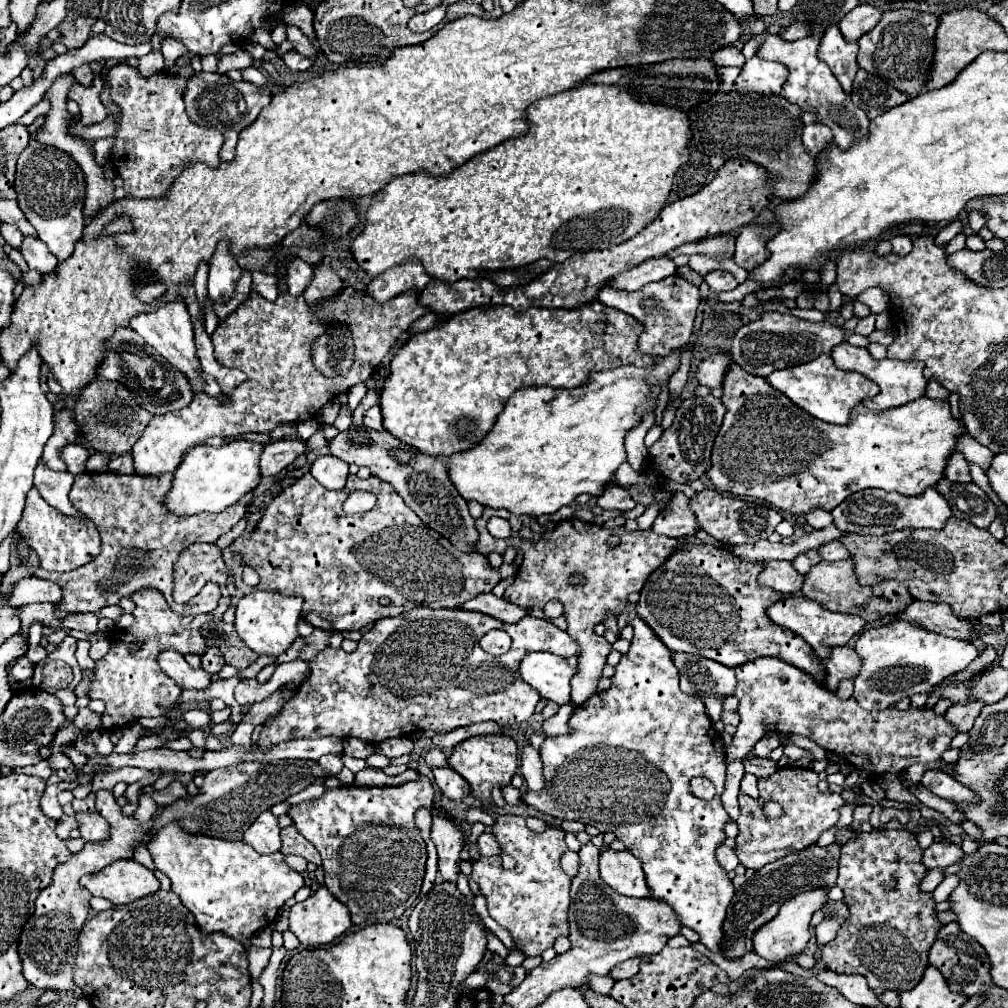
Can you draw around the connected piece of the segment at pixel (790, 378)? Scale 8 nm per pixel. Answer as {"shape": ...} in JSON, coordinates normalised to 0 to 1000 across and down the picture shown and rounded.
{"shape":[[[813,351],[806,359],[766,369],[760,377],[766,385],[770,385],[778,393],[782,393],[798,409],[802,409],[804,413],[813,415],[817,419],[825,419],[825,421],[839,421],[843,407],[849,401],[853,401],[857,395],[871,391],[871,383],[865,377],[861,377],[859,373],[855,373],[851,369],[837,369],[837,367],[829,365],[823,351]]]}

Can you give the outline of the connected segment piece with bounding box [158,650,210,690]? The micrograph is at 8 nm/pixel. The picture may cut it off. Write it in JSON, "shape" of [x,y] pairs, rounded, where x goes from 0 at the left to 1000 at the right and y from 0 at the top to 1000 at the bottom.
{"shape":[[[173,645],[161,647],[157,659],[183,685],[204,685],[208,681],[208,669],[188,663],[183,651],[175,649]]]}

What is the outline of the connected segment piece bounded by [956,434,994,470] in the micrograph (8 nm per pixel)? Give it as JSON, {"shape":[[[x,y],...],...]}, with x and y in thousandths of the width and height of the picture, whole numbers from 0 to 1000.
{"shape":[[[962,431],[952,433],[952,437],[948,440],[948,446],[952,446],[958,452],[960,458],[968,458],[976,466],[982,462],[982,456],[986,452],[978,442],[972,442],[972,438],[968,438]]]}

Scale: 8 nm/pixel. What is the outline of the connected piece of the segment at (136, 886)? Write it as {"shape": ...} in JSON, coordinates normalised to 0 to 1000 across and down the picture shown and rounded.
{"shape":[[[115,853],[95,867],[85,867],[79,877],[91,885],[91,889],[101,889],[113,897],[127,897],[159,881],[157,871],[151,863],[137,857],[135,853]]]}

